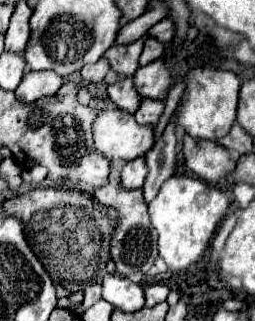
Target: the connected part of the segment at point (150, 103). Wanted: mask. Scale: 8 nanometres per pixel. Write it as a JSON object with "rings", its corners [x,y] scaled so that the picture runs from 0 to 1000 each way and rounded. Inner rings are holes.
{"rings":[[[565,305],[565,312],[549,312],[549,330],[525,349],[525,361],[533,361],[541,386],[596,386],[596,393],[612,393],[620,368],[635,361],[635,349],[643,349],[643,318],[635,312]]]}

